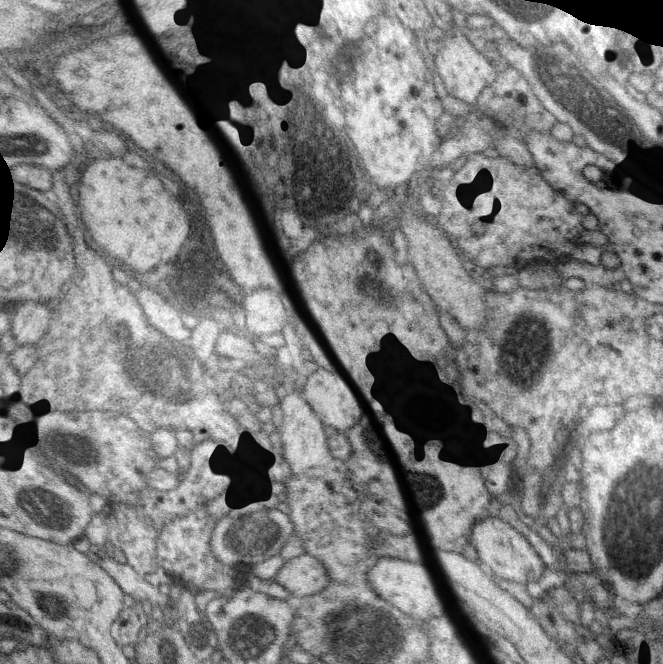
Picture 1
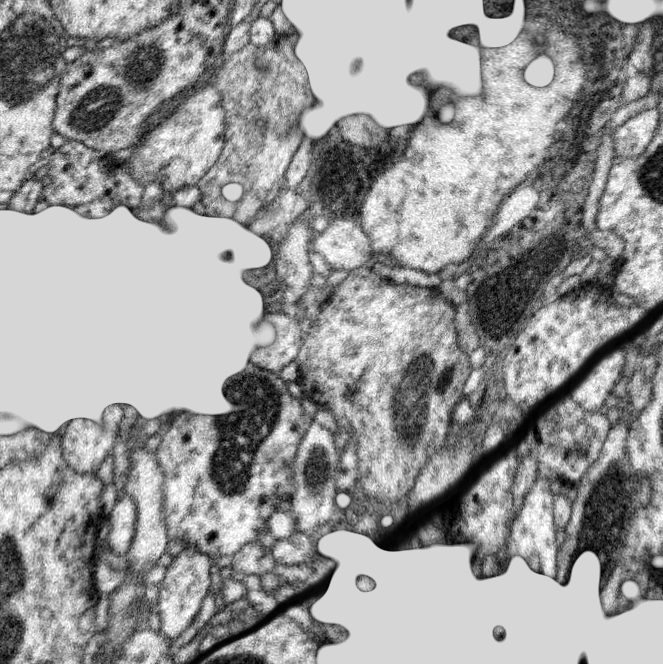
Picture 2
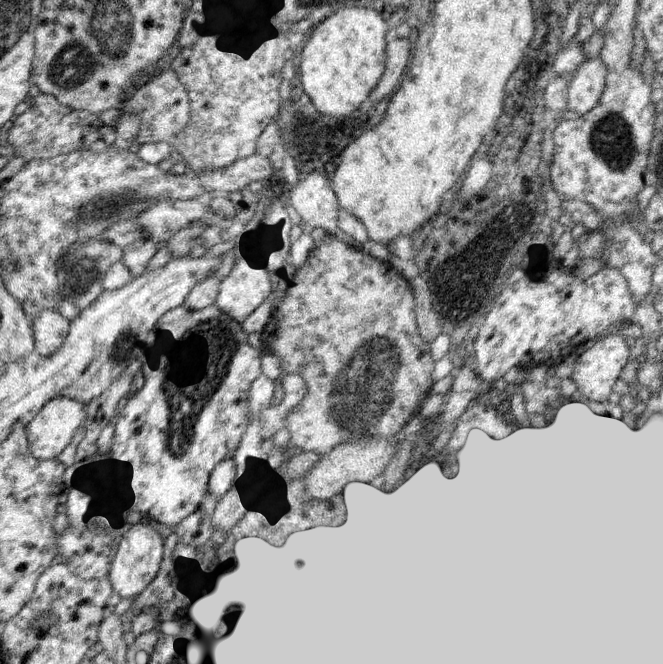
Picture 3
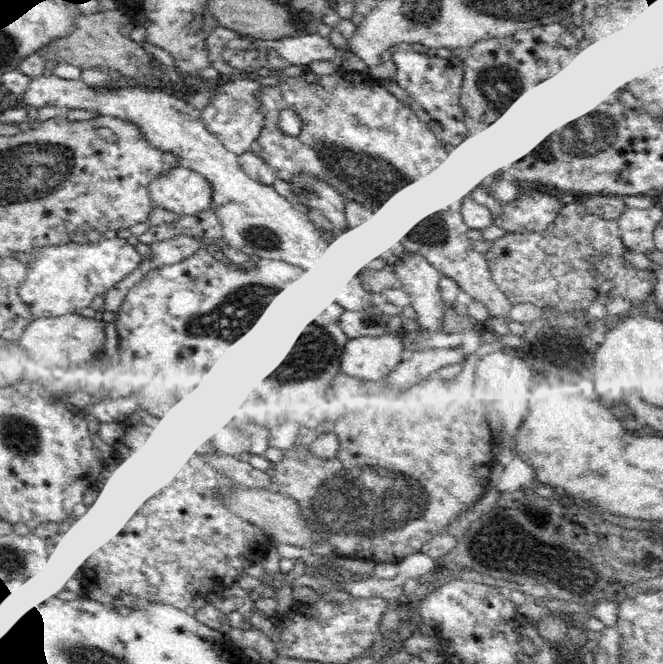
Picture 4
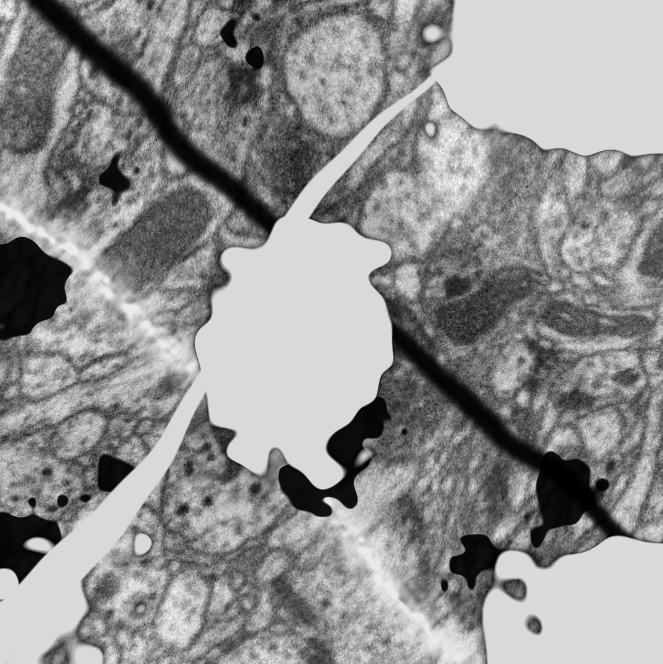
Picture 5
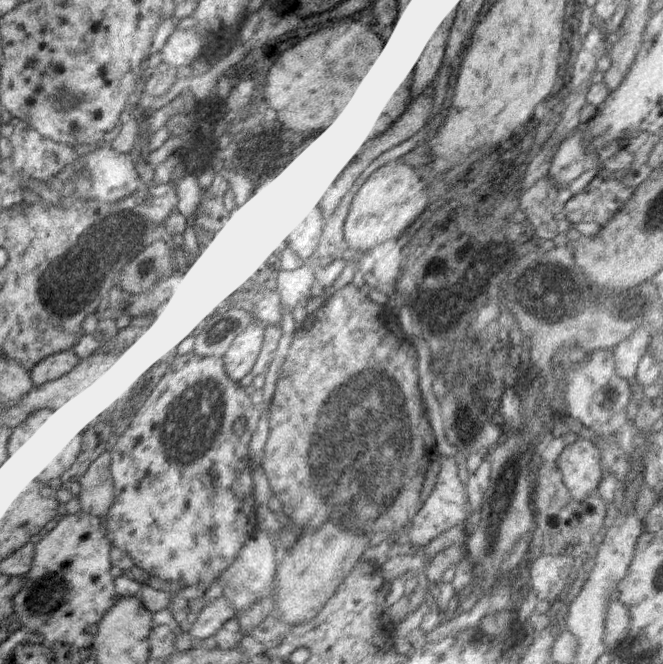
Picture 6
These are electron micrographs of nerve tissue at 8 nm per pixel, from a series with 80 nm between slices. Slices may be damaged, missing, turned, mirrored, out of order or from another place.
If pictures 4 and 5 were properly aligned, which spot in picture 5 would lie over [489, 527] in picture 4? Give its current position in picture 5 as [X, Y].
[448, 325]

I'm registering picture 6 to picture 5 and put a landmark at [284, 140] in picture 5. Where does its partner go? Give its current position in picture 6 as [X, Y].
[260, 137]

